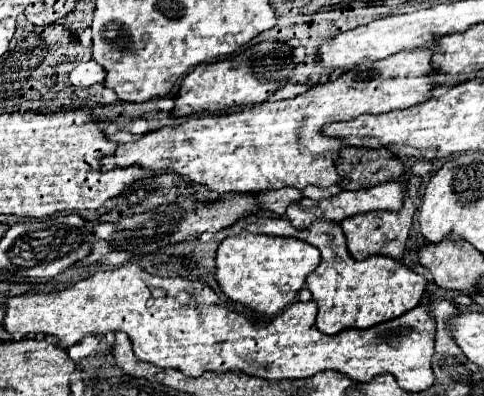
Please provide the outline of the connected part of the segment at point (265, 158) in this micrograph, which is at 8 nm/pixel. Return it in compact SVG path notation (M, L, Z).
M415 49L415 51L395 53L393 57L387 57L383 61L363 61L359 67L339 75L335 81L315 85L311 91L297 95L293 99L265 101L261 105L235 113L189 117L185 123L177 127L163 127L143 135L133 143L117 145L117 149L111 155L101 159L101 171L111 171L115 167L131 167L131 165L139 165L155 173L171 171L193 183L201 183L217 193L235 191L235 193L255 195L261 191L281 189L281 187L305 189L307 185L317 185L317 187L337 185L341 177L337 175L335 169L335 157L339 155L343 143L339 139L325 137L321 133L321 127L331 121L349 121L363 113L375 115L375 113L387 113L423 103L425 99L431 97L431 91L435 87L437 73L431 69L431 55L433 55L431 49Z

